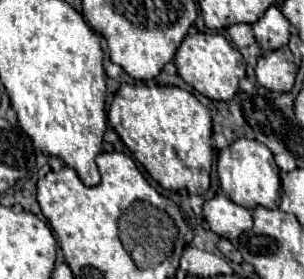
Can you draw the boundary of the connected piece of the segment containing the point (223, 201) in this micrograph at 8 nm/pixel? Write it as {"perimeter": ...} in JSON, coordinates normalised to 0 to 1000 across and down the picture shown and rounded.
{"perimeter":[[[711,699],[671,728],[671,778],[711,842],[763,864],[770,878],[796,828],[829,821],[829,763],[757,720],[743,699]]]}

